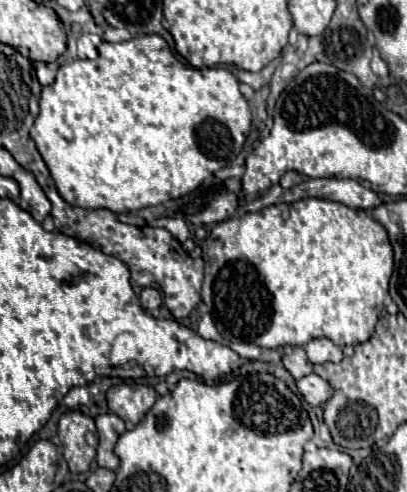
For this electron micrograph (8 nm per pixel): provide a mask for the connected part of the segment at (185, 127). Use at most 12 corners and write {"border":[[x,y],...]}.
{"border":[[102,41],[30,135],[66,203],[194,191],[250,133],[238,79]]}

